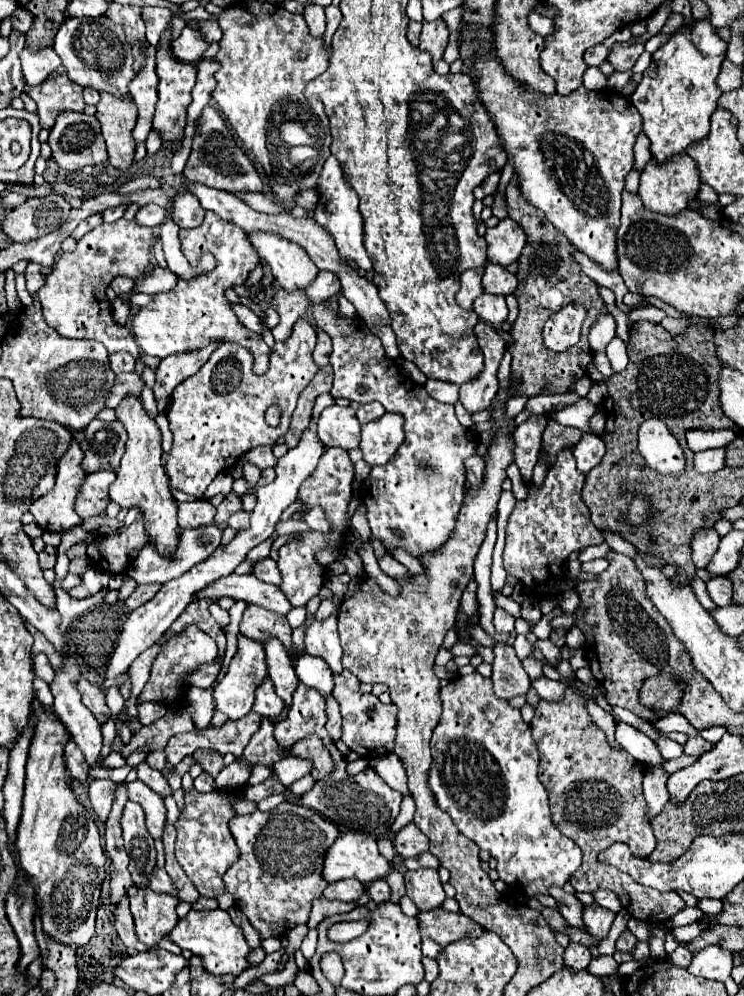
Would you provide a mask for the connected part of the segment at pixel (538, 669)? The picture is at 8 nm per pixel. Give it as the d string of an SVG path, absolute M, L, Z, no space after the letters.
M530 655L528 659L524 659L524 661L522 661L522 665L524 665L524 671L528 673L528 677L530 677L532 681L544 675L544 671L542 671L542 661L538 661L538 659L534 659L532 655Z

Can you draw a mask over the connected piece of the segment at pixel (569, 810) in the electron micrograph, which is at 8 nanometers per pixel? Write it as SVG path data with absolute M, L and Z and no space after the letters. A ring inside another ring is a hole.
M570 687L566 689L562 703L540 699L530 727L540 751L538 777L548 791L552 821L562 835L578 843L584 853L582 865L570 879L572 887L586 893L594 893L598 889L614 891L624 909L634 919L644 923L666 923L672 919L686 907L678 893L658 893L654 889L646 889L618 868L598 861L598 853L616 841L626 843L638 858L647 858L654 851L656 837L652 833L652 825L646 815L646 799L642 795L646 765L636 761L624 747L614 749L602 729L588 725L584 701Z

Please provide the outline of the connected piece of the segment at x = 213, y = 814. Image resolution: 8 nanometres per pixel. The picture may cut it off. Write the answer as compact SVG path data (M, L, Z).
M220 789L210 793L186 793L186 809L180 813L180 821L176 823L176 859L204 897L218 897L224 893L222 875L238 859L238 847L228 829L228 821L234 815L230 797Z

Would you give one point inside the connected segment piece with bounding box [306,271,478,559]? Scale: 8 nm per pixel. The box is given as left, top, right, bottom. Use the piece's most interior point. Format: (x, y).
(419, 492)

